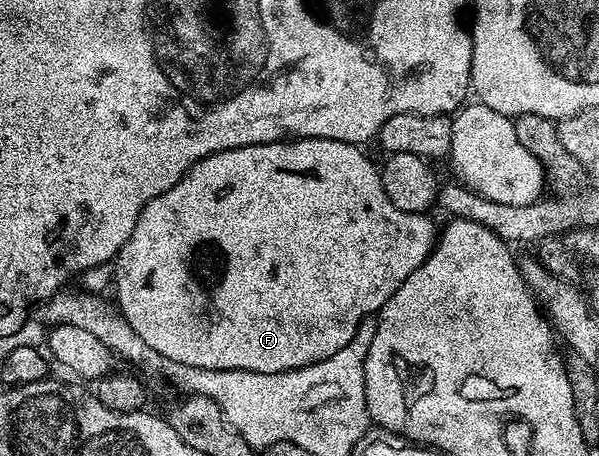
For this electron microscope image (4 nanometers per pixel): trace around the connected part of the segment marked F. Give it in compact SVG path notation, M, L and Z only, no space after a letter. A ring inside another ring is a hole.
M295 138L285 142L228 148L200 160L180 181L172 184L172 188L168 188L168 192L156 196L156 200L152 200L140 212L140 216L136 220L136 228L132 228L132 236L128 236L124 248L119 252L116 259L116 269L113 271L112 290L118 293L117 312L132 326L137 336L144 340L144 344L154 348L160 356L167 357L168 360L172 360L176 364L188 364L197 370L243 370L244 372L275 374L276 372L288 372L296 368L310 366L314 362L333 356L335 352L340 352L340 348L344 348L344 344L348 344L352 340L352 336L356 336L356 328L360 323L366 318L377 315L378 311L382 309L382 305L392 296L392 292L396 292L396 288L400 288L400 284L404 280L408 280L412 276L412 272L416 272L418 263L429 256L436 241L436 226L434 230L434 222L430 219L431 215L429 213L400 212L400 208L396 208L396 204L392 204L392 200L388 200L388 196L384 192L379 167L373 166L369 156L362 150L365 149L359 148L353 142L341 142L327 138Z

